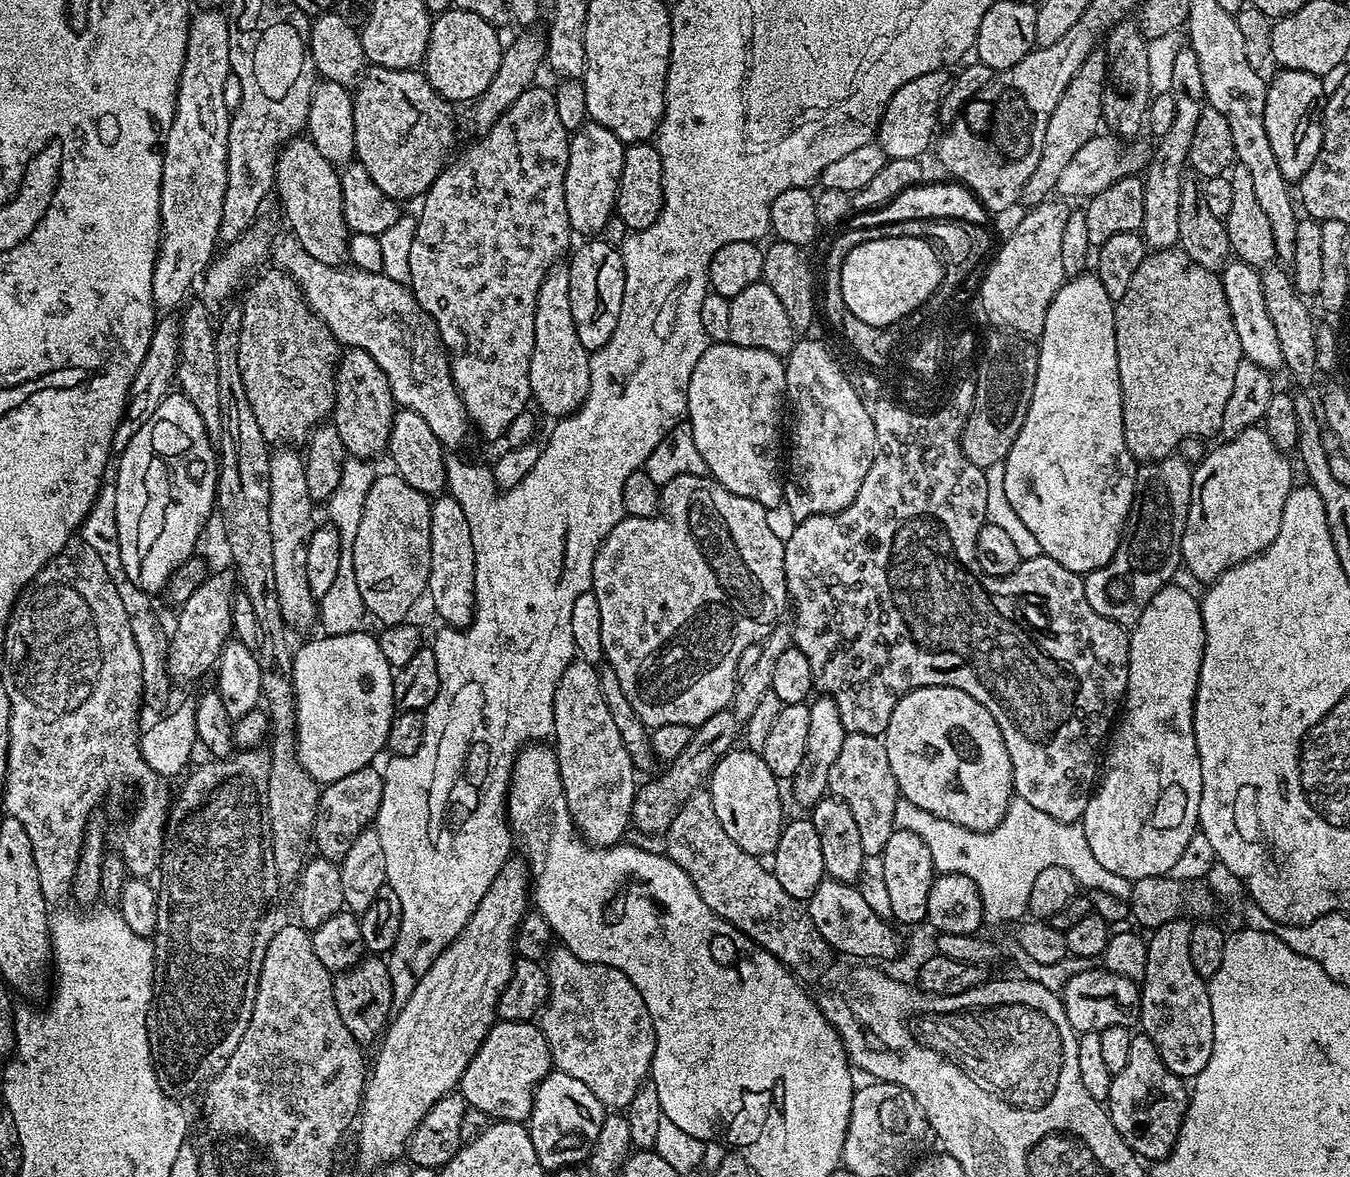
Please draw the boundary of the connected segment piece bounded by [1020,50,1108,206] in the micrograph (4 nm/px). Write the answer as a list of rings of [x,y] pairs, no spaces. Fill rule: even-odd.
[[[1097,50],[1082,62],[1082,68],[1074,78],[1070,78],[1070,86],[1062,90],[1062,98],[1058,98],[1058,106],[1054,106],[1054,114],[1050,114],[1050,123],[1046,125],[1046,139],[1042,142],[1042,158],[1038,158],[1038,166],[1034,166],[1034,174],[1026,182],[1020,195],[1025,205],[1043,204],[1056,192],[1058,178],[1066,171],[1066,166],[1074,159],[1074,153],[1090,138],[1097,135],[1102,128],[1102,94],[1104,84],[1108,81],[1108,53]]]

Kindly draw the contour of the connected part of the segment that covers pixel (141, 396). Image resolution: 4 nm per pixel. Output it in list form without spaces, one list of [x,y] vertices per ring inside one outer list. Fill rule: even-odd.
[[[164,314],[157,319],[150,338],[150,346],[146,350],[146,358],[142,358],[142,366],[138,366],[138,374],[134,374],[134,382],[128,391],[128,401],[124,407],[116,433],[112,439],[113,453],[119,454],[126,450],[130,438],[142,430],[146,422],[150,422],[150,414],[158,410],[165,396],[173,391],[176,379],[176,367],[179,362],[179,332],[180,322],[175,315]]]

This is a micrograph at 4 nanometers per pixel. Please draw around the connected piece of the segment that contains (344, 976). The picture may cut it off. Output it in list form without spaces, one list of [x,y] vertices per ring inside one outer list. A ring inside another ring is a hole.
[[[368,954],[356,961],[351,968],[339,973],[332,981],[334,990],[334,1006],[338,1006],[338,1014],[346,1030],[357,1044],[375,1045],[383,1037],[394,1012],[392,999],[392,979],[387,959],[376,954]]]

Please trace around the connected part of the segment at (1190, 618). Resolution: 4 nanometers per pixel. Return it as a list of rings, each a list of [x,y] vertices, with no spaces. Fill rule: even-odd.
[[[1179,583],[1168,584],[1150,602],[1140,611],[1140,617],[1134,621],[1130,628],[1128,637],[1128,688],[1124,692],[1122,701],[1122,715],[1118,723],[1111,729],[1110,739],[1106,744],[1106,760],[1108,756],[1108,765],[1103,765],[1102,779],[1097,783],[1090,802],[1084,811],[1084,833],[1086,842],[1090,842],[1090,851],[1094,858],[1106,866],[1114,874],[1130,881],[1138,881],[1142,878],[1151,876],[1166,876],[1174,862],[1182,856],[1187,842],[1198,830],[1200,819],[1198,818],[1198,806],[1202,802],[1202,762],[1198,754],[1198,746],[1194,738],[1194,702],[1196,701],[1196,687],[1198,686],[1198,674],[1202,666],[1202,654],[1204,653],[1204,623],[1200,613],[1199,599],[1191,596],[1184,588],[1179,588]]]

